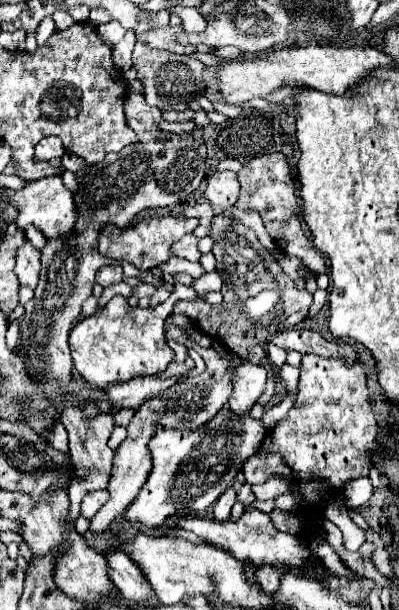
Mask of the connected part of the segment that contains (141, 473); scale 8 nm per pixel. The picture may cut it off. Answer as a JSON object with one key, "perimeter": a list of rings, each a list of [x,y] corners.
{"perimeter":[[[148,398],[134,414],[132,422],[128,424],[128,436],[126,440],[120,444],[120,448],[116,450],[116,460],[114,460],[114,468],[112,468],[112,476],[110,476],[110,482],[108,482],[108,492],[110,492],[110,500],[98,510],[98,514],[90,520],[90,528],[94,532],[104,532],[110,522],[122,514],[128,504],[138,496],[140,488],[144,486],[144,480],[148,478],[148,472],[152,470],[152,454],[148,452],[148,440],[154,436],[154,432],[158,430],[156,428],[156,420],[160,420],[160,416],[164,416],[166,412],[166,398]]]}

